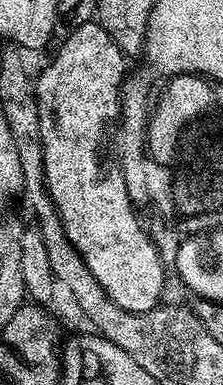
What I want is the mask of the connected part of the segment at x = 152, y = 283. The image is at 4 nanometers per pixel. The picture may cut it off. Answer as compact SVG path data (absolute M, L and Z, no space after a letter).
M95 20L87 22L68 35L67 38L62 39L61 46L63 47L56 52L55 59L52 60L51 58L46 63L43 71L34 81L35 99L37 100L37 108L39 109L39 119L41 120L41 144L45 152L45 182L47 184L47 191L51 194L53 204L61 216L61 224L65 228L65 232L69 236L73 248L85 260L89 272L93 272L97 284L101 284L101 288L105 288L107 297L110 298L113 304L117 304L129 312L144 314L156 309L160 305L159 297L163 294L163 269L165 269L165 263L160 258L159 248L155 245L152 235L141 228L136 208L131 203L129 192L126 191L126 184L121 170L119 168L103 170L102 164L99 163L99 149L103 146L103 133L106 132L107 125L115 117L116 121L121 114L121 91L125 86L125 81L123 82L123 61L125 61L125 55L123 49L113 40L113 36L109 36L109 32L105 32L105 28Z

